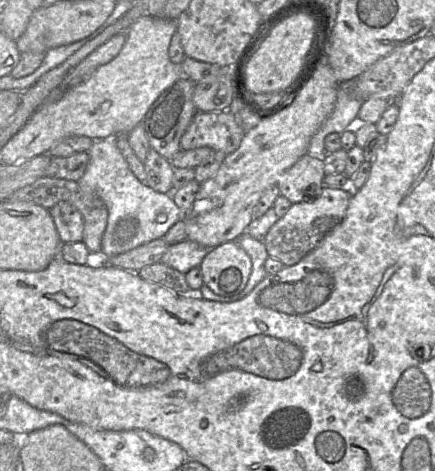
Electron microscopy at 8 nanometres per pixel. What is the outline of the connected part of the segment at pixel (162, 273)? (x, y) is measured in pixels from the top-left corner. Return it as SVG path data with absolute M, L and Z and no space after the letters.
M155 263L143 267L139 276L151 283L162 285L178 295L193 298L202 298L200 289L193 290L187 284L185 274L163 263Z

